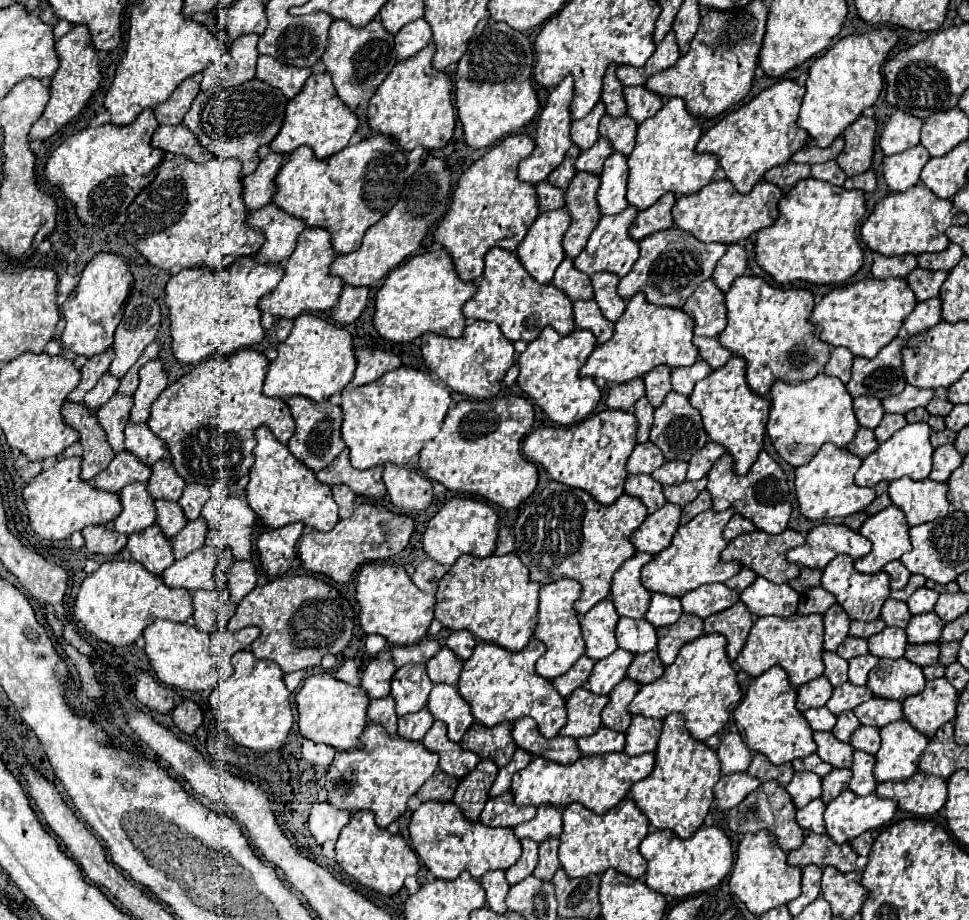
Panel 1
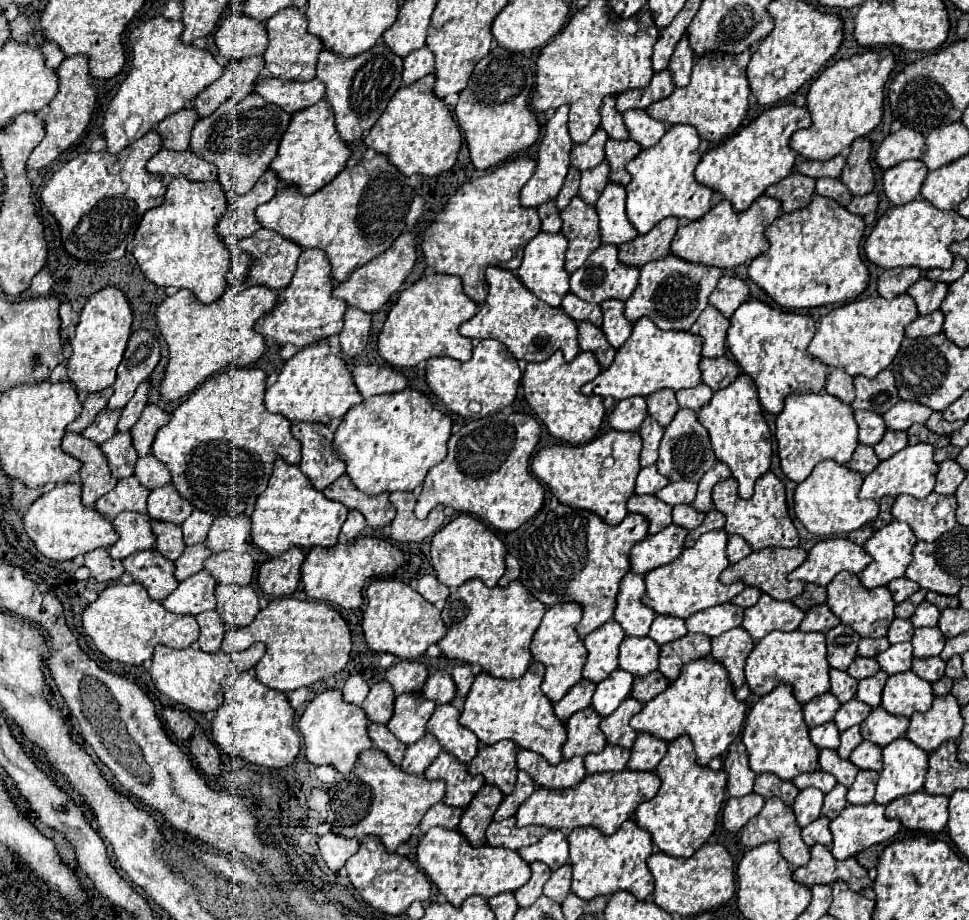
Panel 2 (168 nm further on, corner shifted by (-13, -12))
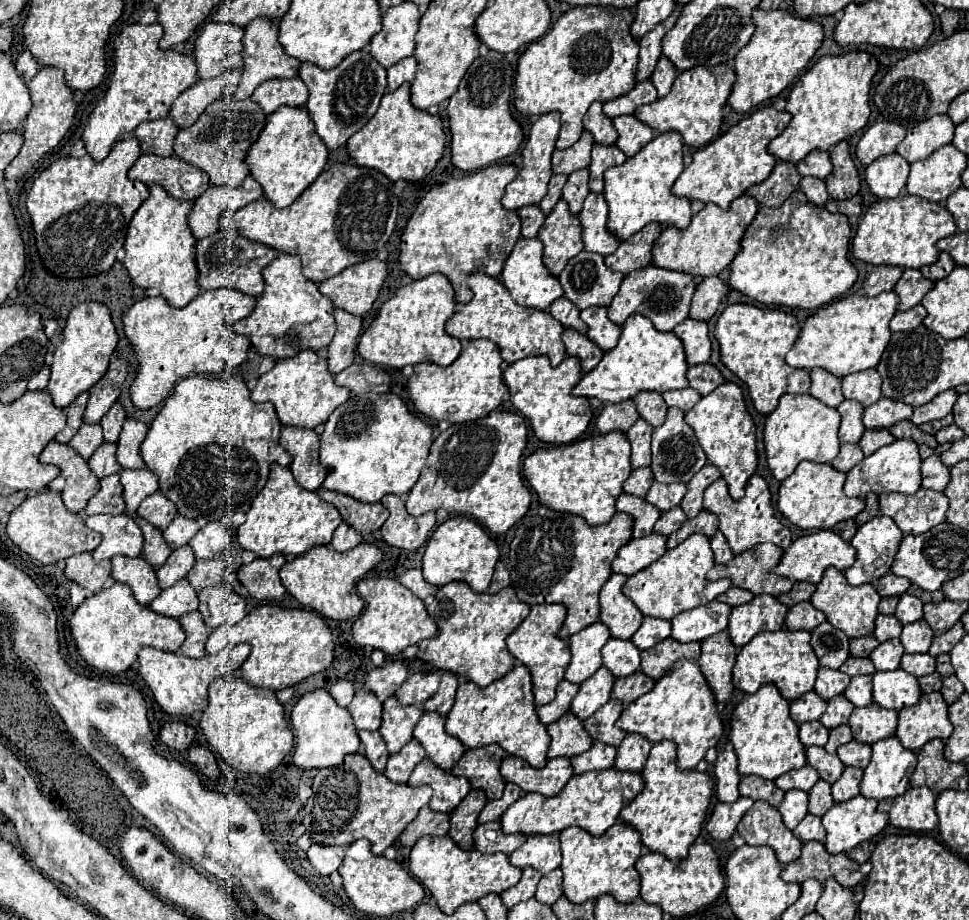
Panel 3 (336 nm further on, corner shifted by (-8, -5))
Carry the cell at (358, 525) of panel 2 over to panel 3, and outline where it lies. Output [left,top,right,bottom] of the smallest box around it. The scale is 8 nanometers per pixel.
[332,523,362,551]

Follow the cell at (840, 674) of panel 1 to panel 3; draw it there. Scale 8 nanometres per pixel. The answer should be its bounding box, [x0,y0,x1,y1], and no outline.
[814,669,850,701]

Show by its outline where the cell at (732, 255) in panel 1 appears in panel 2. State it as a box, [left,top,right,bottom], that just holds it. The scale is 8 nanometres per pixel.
[709,276,749,316]

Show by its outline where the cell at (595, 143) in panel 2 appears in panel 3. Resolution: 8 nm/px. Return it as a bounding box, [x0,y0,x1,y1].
[552,133,594,175]

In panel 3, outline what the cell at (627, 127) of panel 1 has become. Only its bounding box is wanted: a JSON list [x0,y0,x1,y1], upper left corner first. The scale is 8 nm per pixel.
[590,145,626,193]

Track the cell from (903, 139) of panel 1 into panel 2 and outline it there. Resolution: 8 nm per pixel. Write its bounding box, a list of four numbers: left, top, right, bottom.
[875,128,923,170]

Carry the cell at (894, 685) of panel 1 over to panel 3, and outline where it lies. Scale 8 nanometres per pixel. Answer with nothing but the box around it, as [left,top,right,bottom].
[874,669,922,711]

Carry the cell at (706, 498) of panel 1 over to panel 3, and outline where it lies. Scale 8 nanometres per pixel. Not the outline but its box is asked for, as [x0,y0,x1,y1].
[668,509,718,549]

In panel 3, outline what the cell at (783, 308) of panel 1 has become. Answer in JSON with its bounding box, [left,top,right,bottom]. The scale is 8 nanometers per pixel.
[714,303,812,413]

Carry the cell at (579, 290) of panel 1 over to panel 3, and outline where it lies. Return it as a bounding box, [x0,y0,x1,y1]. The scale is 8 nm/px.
[550,297,586,333]

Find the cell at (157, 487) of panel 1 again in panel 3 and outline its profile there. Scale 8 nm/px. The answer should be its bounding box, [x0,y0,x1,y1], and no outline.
[136,491,178,529]

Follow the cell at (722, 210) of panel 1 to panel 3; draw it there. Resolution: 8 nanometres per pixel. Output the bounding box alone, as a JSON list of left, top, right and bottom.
[652,195,760,277]

